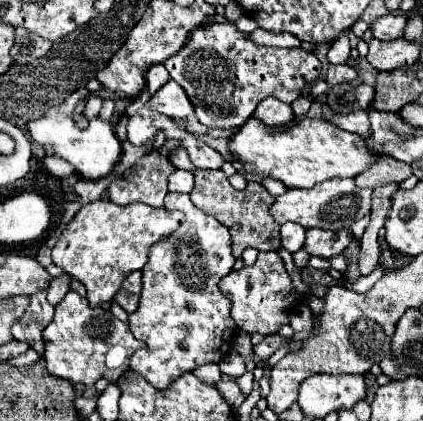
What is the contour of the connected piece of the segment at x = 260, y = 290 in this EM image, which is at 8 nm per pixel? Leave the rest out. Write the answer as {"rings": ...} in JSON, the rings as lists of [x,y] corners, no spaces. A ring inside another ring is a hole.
{"rings":[[[275,251],[259,253],[253,265],[243,267],[239,271],[231,271],[227,277],[219,281],[219,289],[225,297],[231,299],[231,317],[237,323],[237,327],[245,333],[277,333],[283,325],[289,323],[289,311],[301,301],[301,295],[297,295],[297,289],[293,287],[293,281],[285,271],[281,257]]]}

